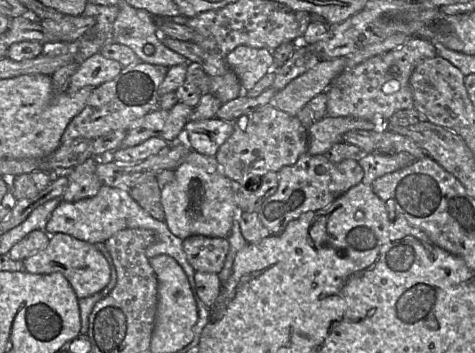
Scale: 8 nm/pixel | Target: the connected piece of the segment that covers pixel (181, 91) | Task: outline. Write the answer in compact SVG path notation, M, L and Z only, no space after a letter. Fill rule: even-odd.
M187 62L186 76L176 90L180 102L194 108L210 92L210 76L199 63Z

